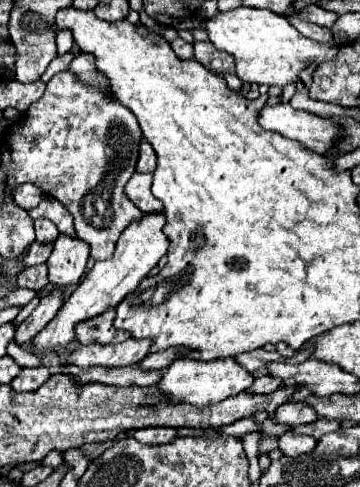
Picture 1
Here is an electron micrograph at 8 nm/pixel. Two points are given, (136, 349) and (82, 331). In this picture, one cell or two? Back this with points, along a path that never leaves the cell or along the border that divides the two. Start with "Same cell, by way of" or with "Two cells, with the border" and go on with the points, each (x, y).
Two cells, with the border (79, 345), (90, 345), (93, 343), (120, 343), (131, 337)

